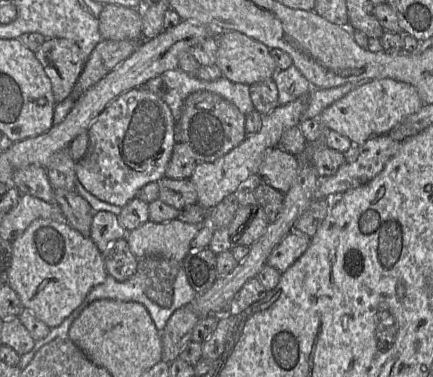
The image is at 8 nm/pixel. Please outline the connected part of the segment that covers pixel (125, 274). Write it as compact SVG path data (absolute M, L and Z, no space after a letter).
M126 238L117 239L103 252L105 268L119 282L130 279L137 271L138 258L132 253Z

